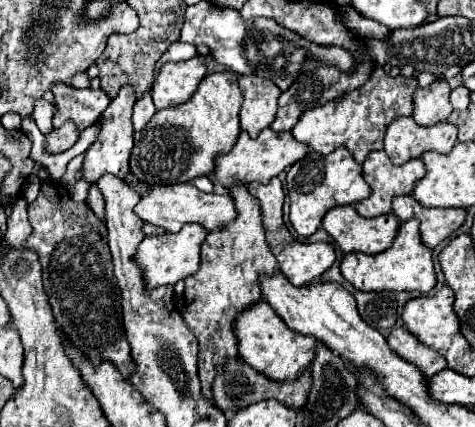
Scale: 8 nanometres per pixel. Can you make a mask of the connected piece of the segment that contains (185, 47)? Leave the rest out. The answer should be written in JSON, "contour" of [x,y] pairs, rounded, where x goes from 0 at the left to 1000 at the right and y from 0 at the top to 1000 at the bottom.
{"contour":[[[381,96],[362,103],[354,112],[352,122],[347,122],[347,126],[343,126],[343,131],[335,138],[335,145],[331,145],[331,155],[326,157],[324,187],[331,180],[331,173],[335,171],[335,164],[343,150],[358,143],[396,141],[408,133],[413,126],[415,115],[404,103],[387,101]]]}

